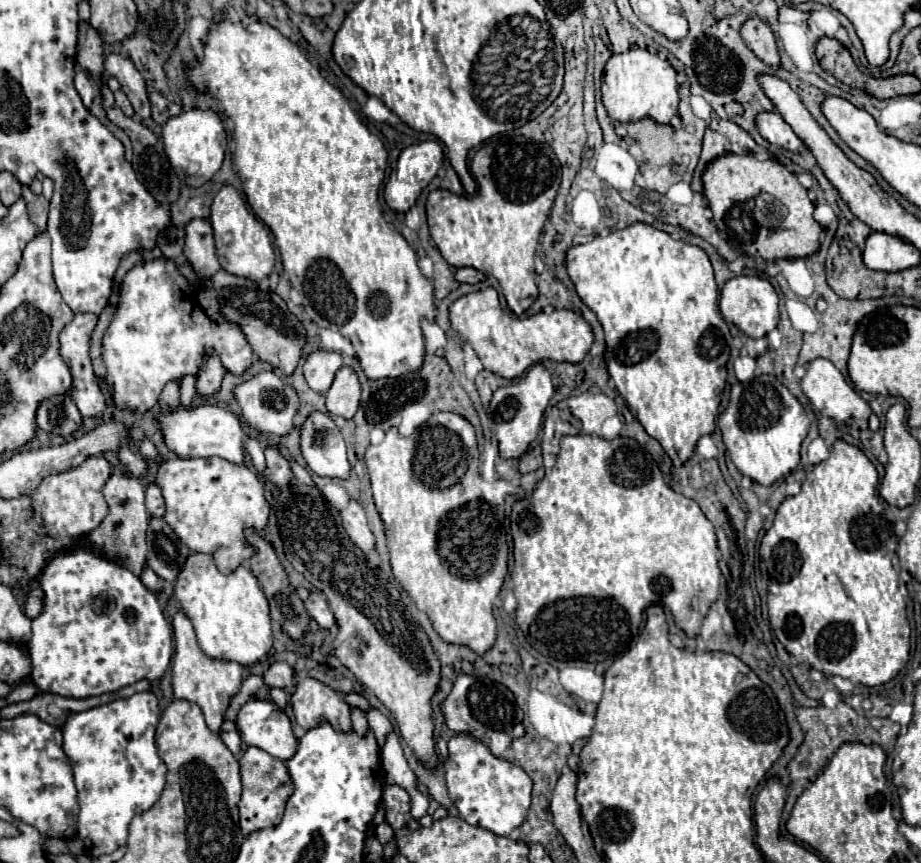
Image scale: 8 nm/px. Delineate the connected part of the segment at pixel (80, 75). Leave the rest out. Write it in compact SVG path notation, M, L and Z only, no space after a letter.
M75 64L75 88L77 88L79 96L83 98L83 104L89 108L93 98L95 98L95 86L89 80L87 72L83 70L83 66L79 66L79 64Z

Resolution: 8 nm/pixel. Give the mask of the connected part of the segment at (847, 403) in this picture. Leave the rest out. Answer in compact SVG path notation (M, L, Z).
M815 358L813 362L809 362L809 368L807 368L805 376L801 378L801 390L805 392L805 396L811 400L813 408L821 416L827 416L835 422L845 422L845 424L849 424L857 430L869 428L867 422L869 422L869 416L871 416L871 406L857 394L857 390L853 386L849 386L845 382L843 374L827 358Z

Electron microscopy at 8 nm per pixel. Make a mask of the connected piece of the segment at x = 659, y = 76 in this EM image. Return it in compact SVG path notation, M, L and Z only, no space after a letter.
M631 48L629 52L615 54L609 58L603 76L603 104L611 120L617 122L637 122L643 118L653 118L657 124L669 124L677 114L679 104L679 84L677 72L667 60L641 48Z

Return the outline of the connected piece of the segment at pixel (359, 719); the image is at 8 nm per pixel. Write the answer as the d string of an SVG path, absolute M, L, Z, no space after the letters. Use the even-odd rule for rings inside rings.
M351 708L351 720L353 720L353 728L355 728L355 732L359 734L359 736L367 736L367 728L369 728L369 724L367 724L367 718L365 718L365 714L363 712L359 712L357 708Z

